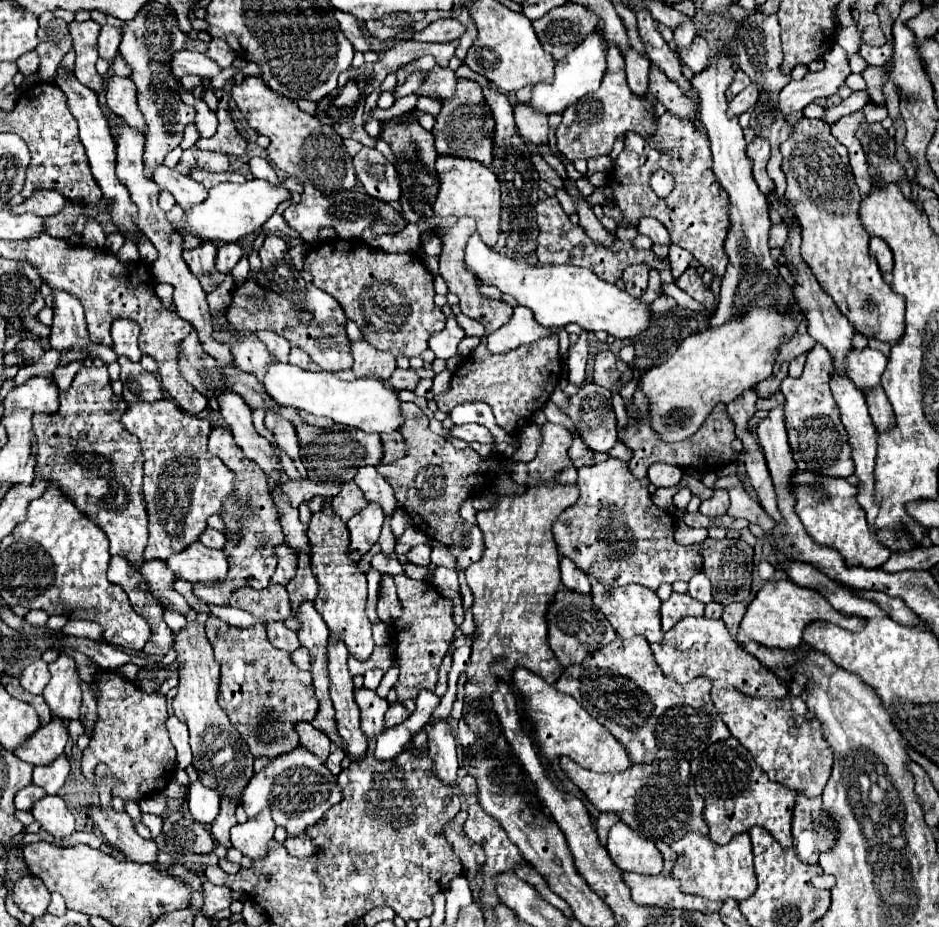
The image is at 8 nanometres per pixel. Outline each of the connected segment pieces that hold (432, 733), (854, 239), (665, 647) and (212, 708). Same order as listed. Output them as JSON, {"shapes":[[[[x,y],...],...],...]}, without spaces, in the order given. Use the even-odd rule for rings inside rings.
{"shapes":[[[[437,721],[435,725],[425,725],[429,735],[429,753],[433,761],[433,773],[443,781],[443,785],[453,787],[459,771],[457,753],[455,753],[455,737],[451,735],[451,727],[447,721]]],[[[803,117],[793,135],[781,145],[781,171],[787,177],[785,199],[793,205],[793,213],[803,229],[801,255],[837,309],[861,335],[895,343],[903,337],[905,301],[883,281],[877,261],[869,255],[871,235],[859,221],[861,197],[851,173],[849,153],[829,129],[821,119]]],[[[687,617],[679,621],[673,629],[669,629],[663,641],[651,645],[657,665],[667,677],[673,677],[679,683],[687,683],[695,677],[709,677],[725,679],[737,691],[749,697],[769,697],[769,699],[783,699],[789,689],[783,681],[777,679],[773,671],[759,663],[757,657],[747,653],[741,645],[737,645],[725,623],[721,619],[707,619],[707,617]]],[[[197,621],[187,623],[179,633],[175,633],[175,651],[179,663],[179,685],[173,699],[173,711],[175,717],[185,721],[189,727],[193,767],[205,785],[217,789],[221,795],[235,799],[253,777],[253,757],[247,749],[247,743],[239,737],[237,729],[231,725],[229,717],[217,703],[219,663],[205,635],[205,627]]]]}

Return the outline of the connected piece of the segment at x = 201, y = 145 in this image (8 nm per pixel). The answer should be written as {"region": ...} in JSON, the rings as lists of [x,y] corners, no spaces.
{"region":[[[213,89],[213,91],[220,99],[216,112],[218,127],[217,133],[215,133],[215,141],[209,141],[209,139],[201,137],[201,139],[197,139],[195,145],[201,151],[219,151],[219,153],[225,153],[229,157],[231,155],[243,155],[245,147],[247,147],[247,141],[237,133],[237,129],[233,125],[233,117],[229,115],[229,100],[231,96],[225,93],[223,89]]]}

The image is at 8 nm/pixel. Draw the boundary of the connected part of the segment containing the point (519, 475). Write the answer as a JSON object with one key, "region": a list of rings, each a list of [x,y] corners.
{"region":[[[555,423],[543,425],[543,443],[537,451],[537,457],[531,463],[515,463],[513,481],[519,485],[531,485],[541,479],[555,479],[557,473],[571,467],[571,459],[567,455],[571,441],[573,435],[567,427]]]}

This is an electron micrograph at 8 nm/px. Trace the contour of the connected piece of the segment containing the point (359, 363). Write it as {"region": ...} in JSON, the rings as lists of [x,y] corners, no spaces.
{"region":[[[365,339],[355,341],[351,345],[353,351],[353,373],[355,377],[367,377],[367,375],[377,375],[379,379],[389,379],[391,373],[395,371],[395,357],[385,351],[377,351],[371,347]]]}

